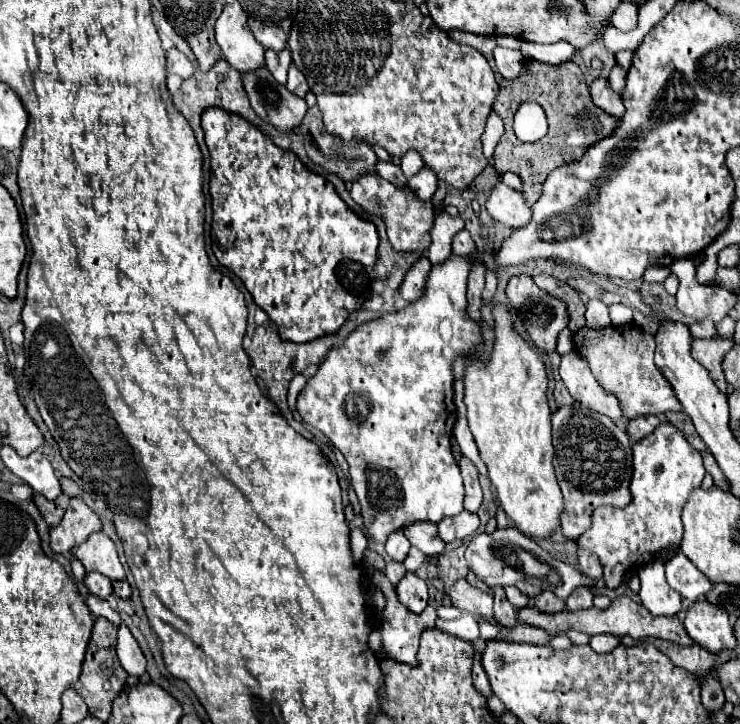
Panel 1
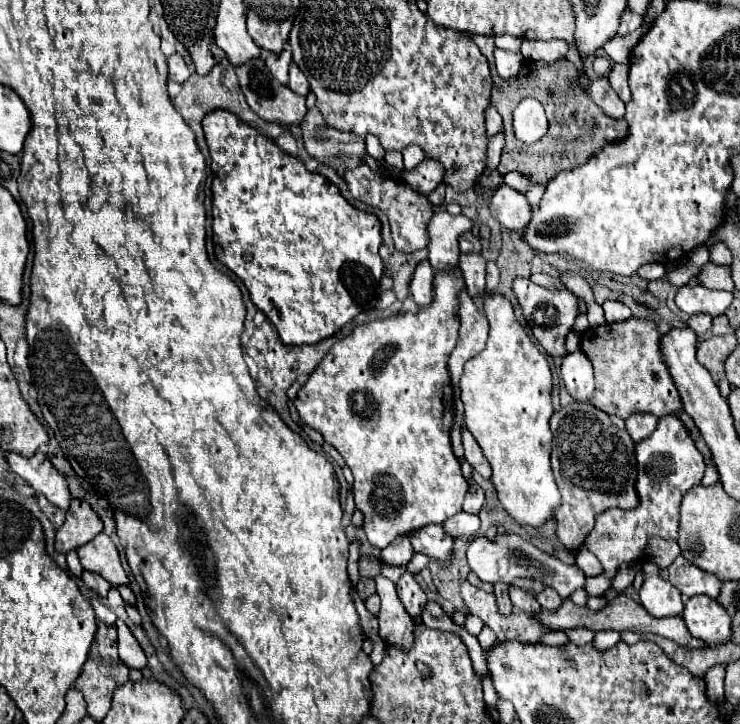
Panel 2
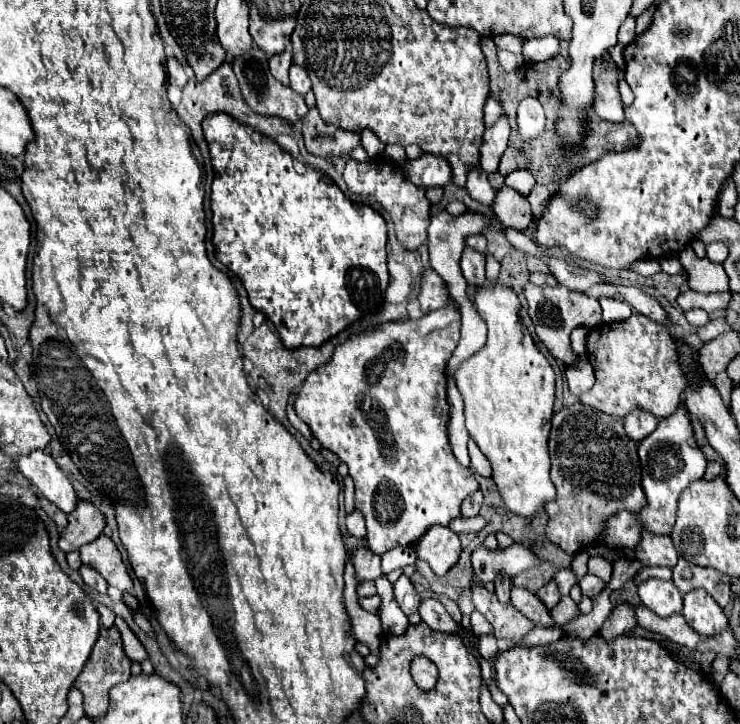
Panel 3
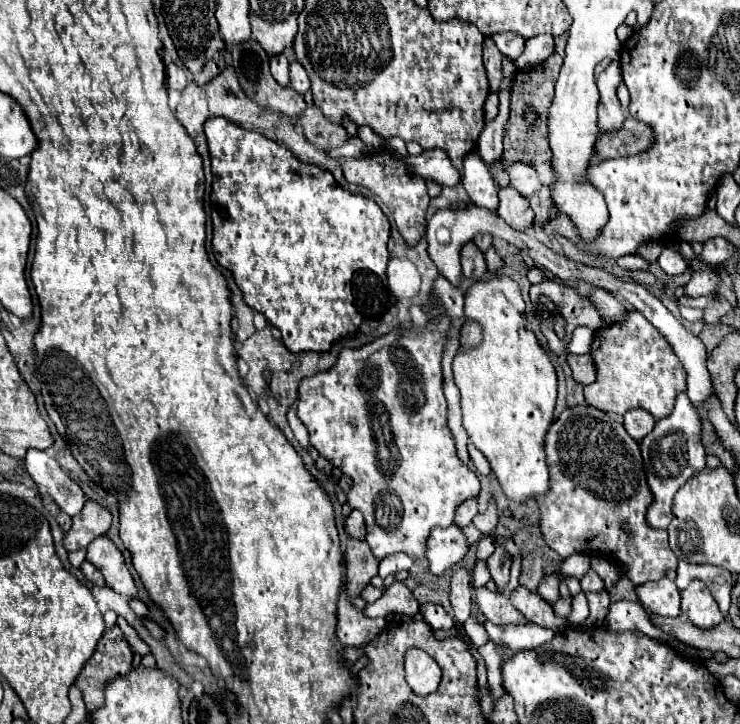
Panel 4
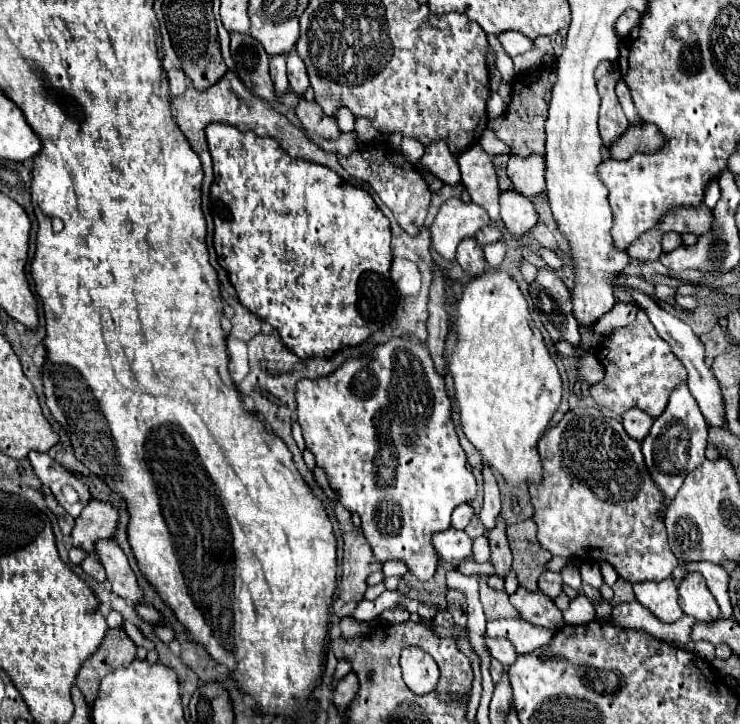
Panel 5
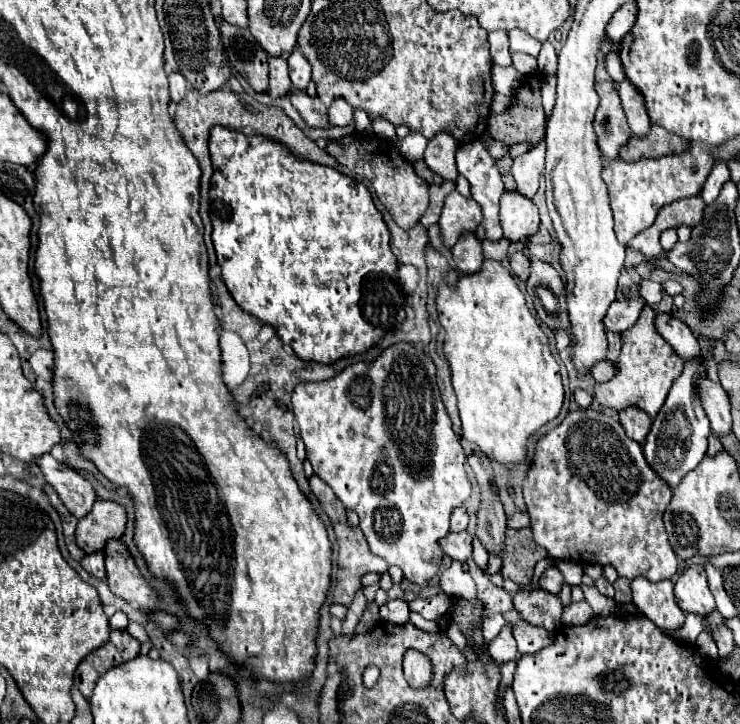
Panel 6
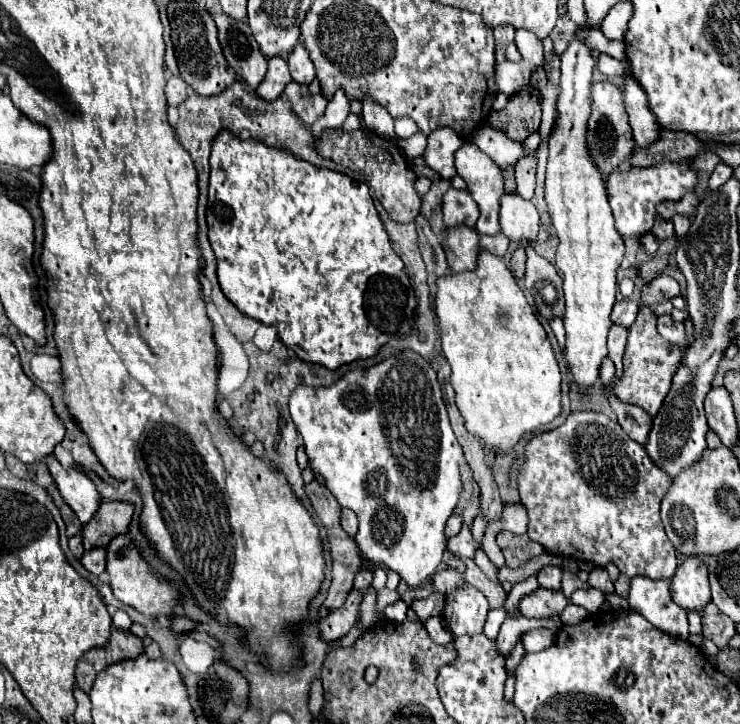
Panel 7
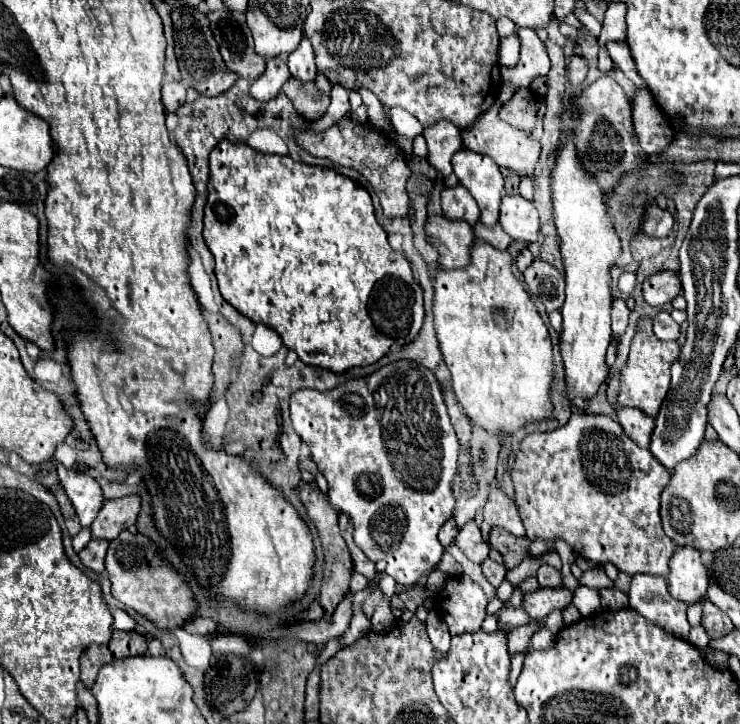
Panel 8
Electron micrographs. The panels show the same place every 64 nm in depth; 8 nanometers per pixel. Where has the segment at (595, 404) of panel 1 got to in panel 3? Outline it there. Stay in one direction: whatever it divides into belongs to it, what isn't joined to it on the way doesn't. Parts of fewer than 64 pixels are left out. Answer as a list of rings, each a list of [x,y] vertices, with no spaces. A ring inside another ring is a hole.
[[[578,354],[576,364],[566,364],[564,376],[566,376],[568,388],[574,396],[582,396],[594,384],[594,370],[592,370],[592,364],[588,362],[588,358],[584,354]]]

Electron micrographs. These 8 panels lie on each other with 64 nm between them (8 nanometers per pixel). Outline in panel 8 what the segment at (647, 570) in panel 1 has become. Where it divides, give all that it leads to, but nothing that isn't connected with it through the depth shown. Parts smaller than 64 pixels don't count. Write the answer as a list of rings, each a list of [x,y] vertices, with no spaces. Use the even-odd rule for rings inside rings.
[[[650,574],[632,576],[628,598],[630,608],[646,616],[646,620],[660,624],[660,628],[672,636],[678,636],[682,640],[688,638],[690,624],[686,620],[686,606],[670,596],[666,578]]]

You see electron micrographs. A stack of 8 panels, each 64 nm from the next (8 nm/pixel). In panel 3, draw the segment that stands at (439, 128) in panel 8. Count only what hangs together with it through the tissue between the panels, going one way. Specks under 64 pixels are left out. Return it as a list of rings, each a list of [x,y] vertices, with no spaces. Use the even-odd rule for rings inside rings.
[[[422,154],[418,160],[406,162],[404,166],[406,178],[422,188],[432,188],[432,186],[446,186],[450,182],[450,168],[444,158],[432,156],[432,154]]]

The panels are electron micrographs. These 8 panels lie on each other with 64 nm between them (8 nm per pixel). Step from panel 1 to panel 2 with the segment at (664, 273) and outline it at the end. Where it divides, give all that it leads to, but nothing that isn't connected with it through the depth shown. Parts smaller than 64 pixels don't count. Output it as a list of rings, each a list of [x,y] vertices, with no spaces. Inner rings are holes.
[[[657,262],[646,264],[639,268],[637,272],[640,278],[644,278],[644,280],[648,280],[648,282],[652,282],[652,280],[661,279],[667,273],[668,271],[664,264],[658,264]]]

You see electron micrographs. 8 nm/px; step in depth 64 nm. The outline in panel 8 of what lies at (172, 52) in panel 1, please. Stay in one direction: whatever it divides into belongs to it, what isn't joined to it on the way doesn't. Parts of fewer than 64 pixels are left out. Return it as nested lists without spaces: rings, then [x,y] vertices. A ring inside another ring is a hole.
[[[166,80],[162,86],[162,104],[166,110],[178,110],[186,100],[186,88],[178,80]]]

